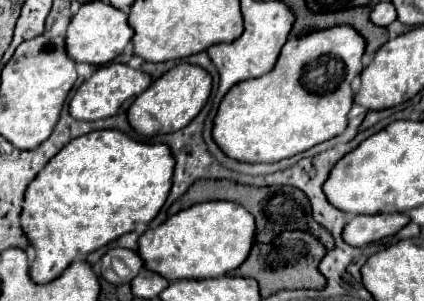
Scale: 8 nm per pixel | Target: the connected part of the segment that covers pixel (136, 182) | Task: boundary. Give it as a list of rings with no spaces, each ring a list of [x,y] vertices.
[[[96,130],[86,136],[70,140],[40,174],[28,184],[22,200],[22,230],[36,250],[36,258],[30,266],[30,278],[38,284],[48,284],[62,270],[74,262],[76,256],[86,256],[108,242],[152,222],[158,210],[164,206],[172,188],[174,158],[164,144],[136,142],[120,130]]]

